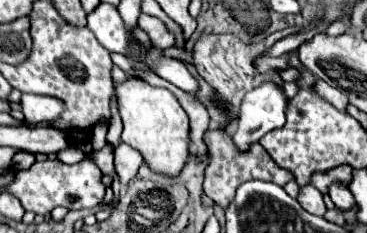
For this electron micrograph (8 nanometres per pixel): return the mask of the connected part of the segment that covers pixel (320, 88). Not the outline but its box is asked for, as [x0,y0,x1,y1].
[312,81,350,111]

